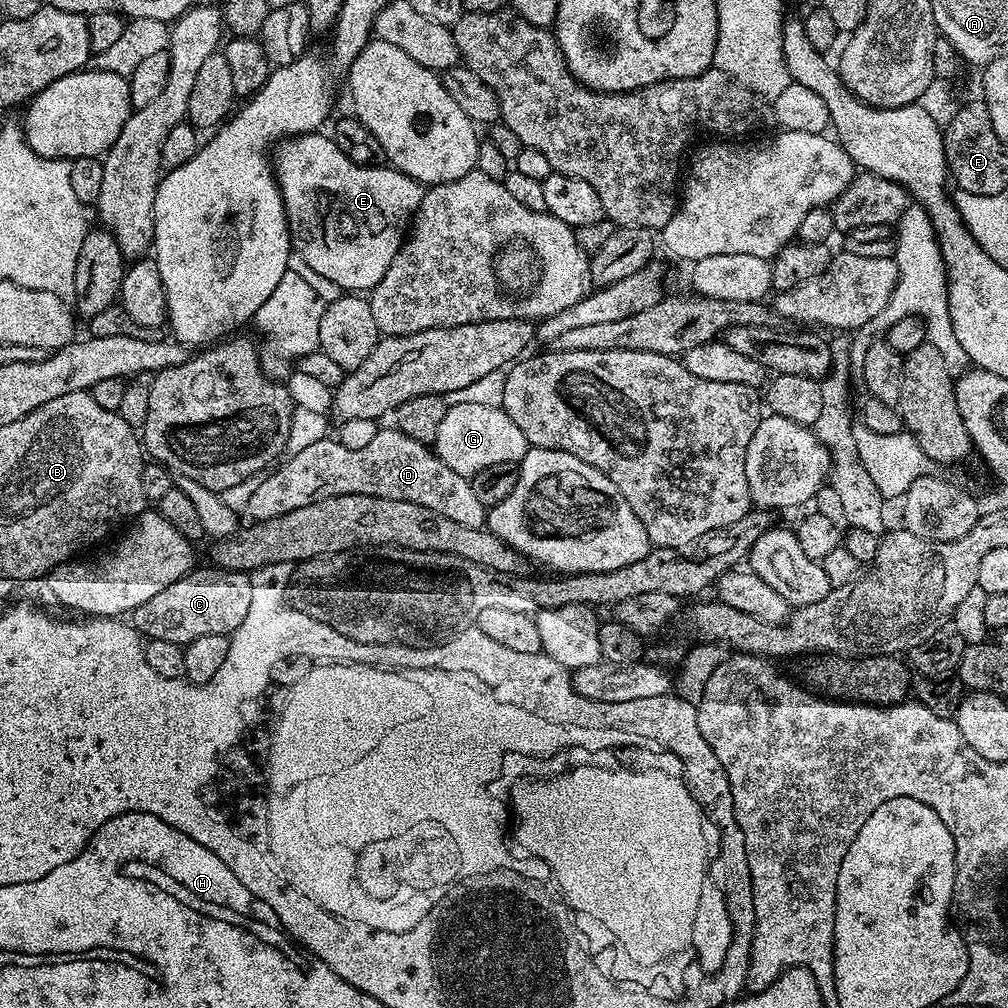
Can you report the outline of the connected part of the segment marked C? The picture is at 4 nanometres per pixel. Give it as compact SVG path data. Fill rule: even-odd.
M193 567L178 582L170 582L166 590L153 594L130 613L130 623L141 637L148 640L174 642L181 646L194 642L206 634L222 634L231 637L242 626L250 610L250 598L254 595L252 578L247 572L231 572L225 568Z

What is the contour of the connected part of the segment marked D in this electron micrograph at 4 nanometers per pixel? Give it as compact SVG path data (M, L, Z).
M395 426L381 427L374 434L374 439L362 450L346 450L346 446L342 446L336 438L319 440L314 442L314 446L306 446L306 450L291 453L272 471L260 480L258 490L250 494L246 512L247 515L252 515L253 521L278 518L290 510L298 510L298 506L310 506L310 502L322 502L322 498L334 498L338 494L366 494L426 506L450 518L450 522L458 522L467 528L483 528L486 524L486 509L482 502L478 502L471 479L462 474L454 474L454 470L450 470L450 466L446 466L446 462L442 462L442 458L436 455L429 445L408 439L408 436L398 431Z

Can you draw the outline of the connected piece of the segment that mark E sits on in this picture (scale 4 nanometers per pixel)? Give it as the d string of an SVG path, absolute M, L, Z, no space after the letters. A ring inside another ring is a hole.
M320 130L285 138L279 141L275 152L276 185L284 199L288 233L292 235L295 255L304 259L305 266L314 275L337 284L340 290L364 294L375 288L378 282L382 282L382 274L390 270L394 254L398 254L398 250L404 245L412 218L424 197L425 185L391 166L350 162L350 158L346 158L346 154L338 150L331 135Z

